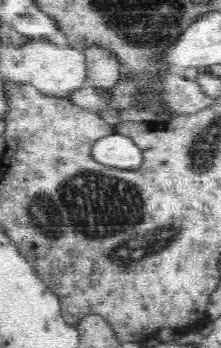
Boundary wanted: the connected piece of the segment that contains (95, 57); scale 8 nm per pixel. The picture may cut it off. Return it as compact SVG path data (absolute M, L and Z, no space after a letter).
M92 45L84 50L86 62L86 86L100 89L111 95L120 80L120 61L107 47Z

